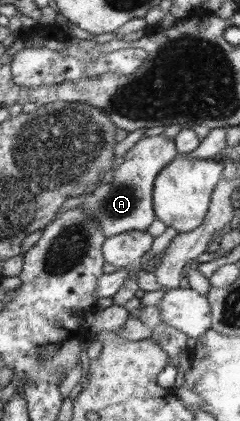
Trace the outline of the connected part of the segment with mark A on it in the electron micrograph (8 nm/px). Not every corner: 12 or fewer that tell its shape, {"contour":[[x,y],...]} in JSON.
{"contour":[[141,138],[79,207],[107,238],[157,219],[155,178],[178,154]]}

